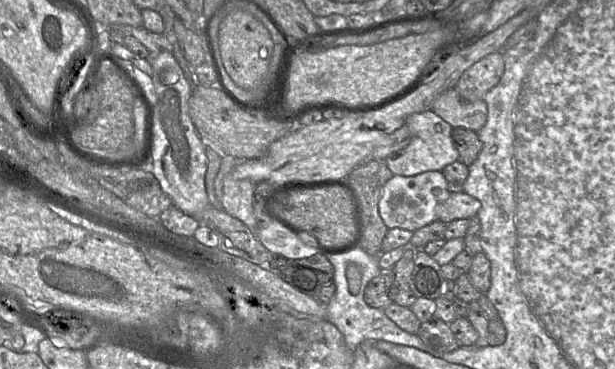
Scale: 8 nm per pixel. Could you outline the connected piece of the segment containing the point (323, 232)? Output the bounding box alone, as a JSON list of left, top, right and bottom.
[268,186,355,249]

